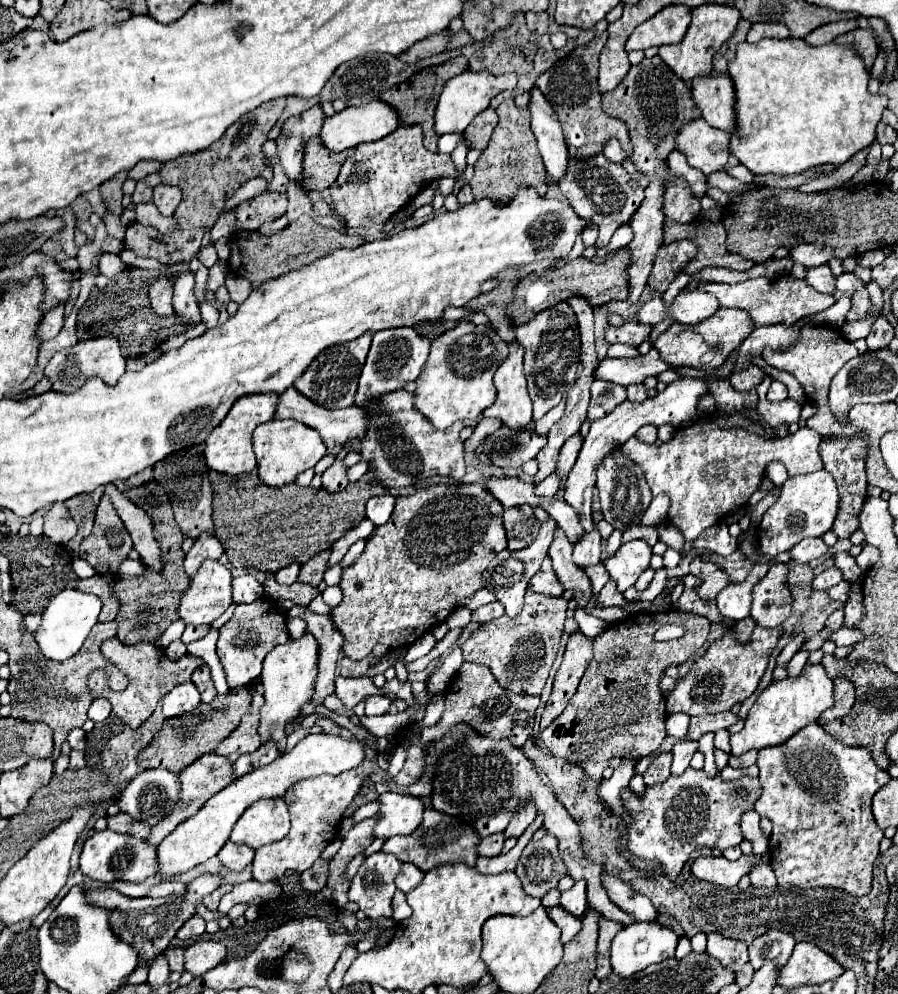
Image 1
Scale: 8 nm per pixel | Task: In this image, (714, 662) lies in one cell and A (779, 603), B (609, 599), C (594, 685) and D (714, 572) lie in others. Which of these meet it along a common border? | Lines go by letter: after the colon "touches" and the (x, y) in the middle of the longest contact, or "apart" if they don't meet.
A: touches (768, 627)
B: apart
C: touches (665, 705)
D: apart

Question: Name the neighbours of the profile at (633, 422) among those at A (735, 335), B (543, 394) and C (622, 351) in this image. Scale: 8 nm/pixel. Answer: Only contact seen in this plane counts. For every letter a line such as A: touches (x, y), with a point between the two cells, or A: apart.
A: touches (704, 368)
B: apart
C: apart

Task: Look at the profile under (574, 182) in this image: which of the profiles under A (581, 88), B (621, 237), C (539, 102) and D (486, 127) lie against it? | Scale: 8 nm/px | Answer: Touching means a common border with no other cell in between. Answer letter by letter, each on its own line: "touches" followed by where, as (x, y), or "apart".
A: touches (586, 158)
B: touches (612, 236)
C: touches (566, 170)
D: apart

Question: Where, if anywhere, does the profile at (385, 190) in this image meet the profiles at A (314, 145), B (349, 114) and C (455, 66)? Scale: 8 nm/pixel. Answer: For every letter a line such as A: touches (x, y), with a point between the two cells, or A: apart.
A: touches (341, 167)
B: touches (377, 139)
C: touches (422, 135)

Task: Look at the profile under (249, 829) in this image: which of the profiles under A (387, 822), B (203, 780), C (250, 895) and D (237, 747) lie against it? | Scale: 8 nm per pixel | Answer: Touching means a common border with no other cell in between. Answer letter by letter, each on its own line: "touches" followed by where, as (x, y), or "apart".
A: apart
B: apart
C: apart
D: apart

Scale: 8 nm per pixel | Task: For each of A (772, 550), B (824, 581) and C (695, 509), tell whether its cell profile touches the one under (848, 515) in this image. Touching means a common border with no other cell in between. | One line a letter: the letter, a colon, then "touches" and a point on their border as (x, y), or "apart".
A: touches (837, 494)
B: apart
C: touches (820, 454)

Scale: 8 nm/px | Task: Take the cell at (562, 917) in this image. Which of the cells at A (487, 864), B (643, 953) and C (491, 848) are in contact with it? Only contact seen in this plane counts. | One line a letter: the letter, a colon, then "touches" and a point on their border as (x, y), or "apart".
A: apart
B: apart
C: apart

